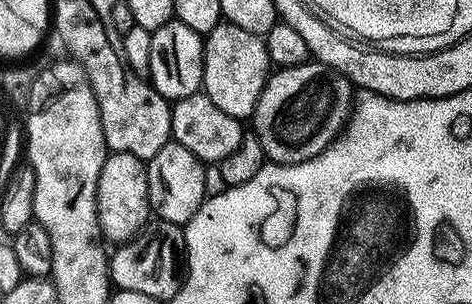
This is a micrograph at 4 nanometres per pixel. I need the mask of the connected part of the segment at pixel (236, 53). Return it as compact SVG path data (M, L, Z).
M220 21L205 37L203 45L202 90L229 117L247 121L254 116L255 106L267 84L267 77L273 64L264 36L245 33L237 25Z

